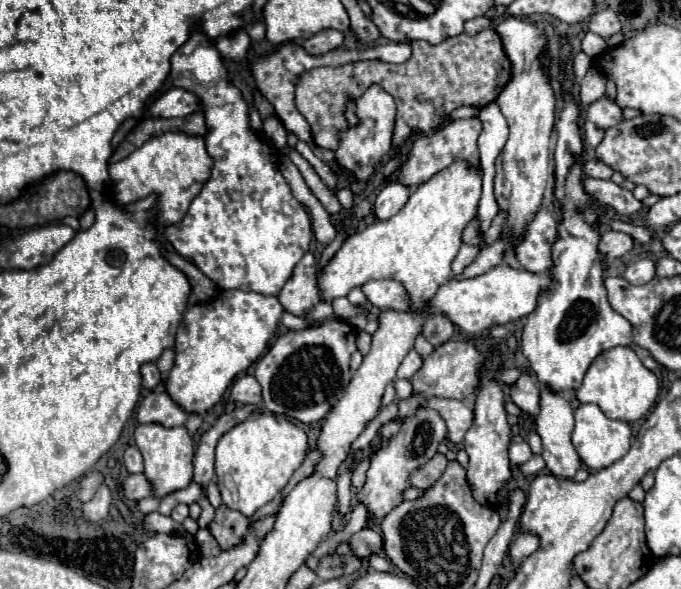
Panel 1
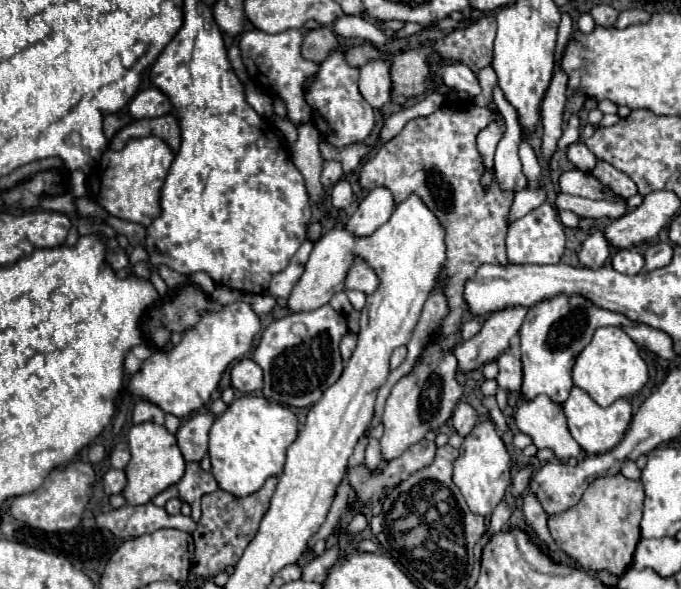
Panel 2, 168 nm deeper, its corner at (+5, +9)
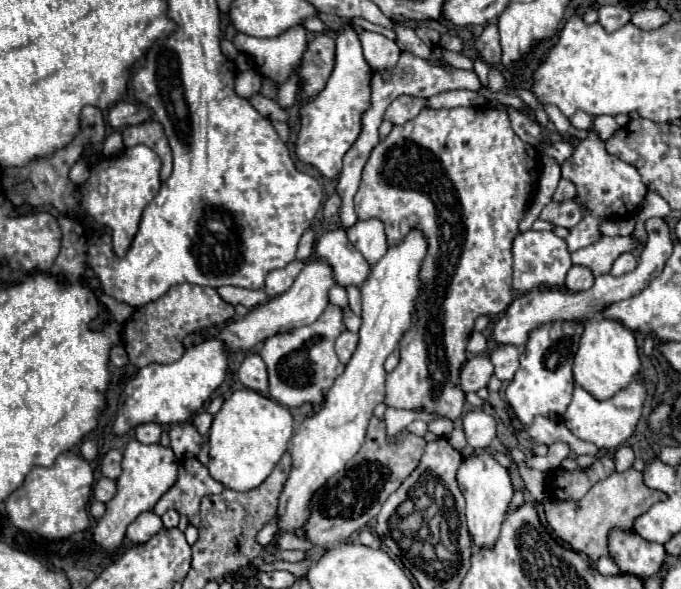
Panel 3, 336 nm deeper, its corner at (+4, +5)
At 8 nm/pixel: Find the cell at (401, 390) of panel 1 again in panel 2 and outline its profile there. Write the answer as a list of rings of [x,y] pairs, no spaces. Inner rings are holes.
[[[459,403],[455,413],[453,413],[453,427],[455,427],[455,431],[461,437],[467,437],[477,423],[479,423],[477,411],[471,405],[467,405],[467,403]]]

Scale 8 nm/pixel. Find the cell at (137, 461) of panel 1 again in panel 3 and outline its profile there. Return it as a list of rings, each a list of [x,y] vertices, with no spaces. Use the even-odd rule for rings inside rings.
[[[110,449],[102,459],[102,473],[108,479],[118,479],[122,473],[122,453],[118,449]]]

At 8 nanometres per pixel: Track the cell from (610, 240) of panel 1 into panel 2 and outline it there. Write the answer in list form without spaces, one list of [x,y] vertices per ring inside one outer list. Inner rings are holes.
[[[593,231],[589,235],[589,239],[583,243],[581,253],[577,257],[579,257],[579,263],[583,267],[587,267],[587,269],[599,269],[599,267],[605,265],[609,253],[611,253],[611,249],[609,249],[609,243],[603,237],[603,233],[601,231]]]

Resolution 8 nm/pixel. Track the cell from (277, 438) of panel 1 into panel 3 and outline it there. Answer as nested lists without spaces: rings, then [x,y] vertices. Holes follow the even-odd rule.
[[[252,389],[234,391],[232,397],[224,401],[222,409],[214,417],[208,433],[210,445],[208,471],[216,481],[220,481],[224,487],[232,491],[250,491],[264,483],[264,479],[282,459],[282,455],[288,449],[292,433],[294,419],[284,405]]]

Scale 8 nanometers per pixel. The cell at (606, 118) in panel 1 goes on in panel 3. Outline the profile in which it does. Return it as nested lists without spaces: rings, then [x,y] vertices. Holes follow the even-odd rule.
[[[598,115],[598,117],[594,117],[594,123],[592,123],[592,131],[600,137],[600,139],[608,139],[612,133],[616,133],[620,127],[618,127],[618,123],[614,121],[614,117],[610,117],[610,115]]]

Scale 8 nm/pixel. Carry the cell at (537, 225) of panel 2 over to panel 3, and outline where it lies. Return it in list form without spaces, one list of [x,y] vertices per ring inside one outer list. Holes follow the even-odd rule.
[[[522,231],[516,235],[512,243],[512,255],[514,255],[514,289],[518,291],[530,291],[542,283],[556,285],[564,283],[564,277],[568,269],[572,267],[570,253],[566,247],[566,241],[556,237],[552,231]]]

